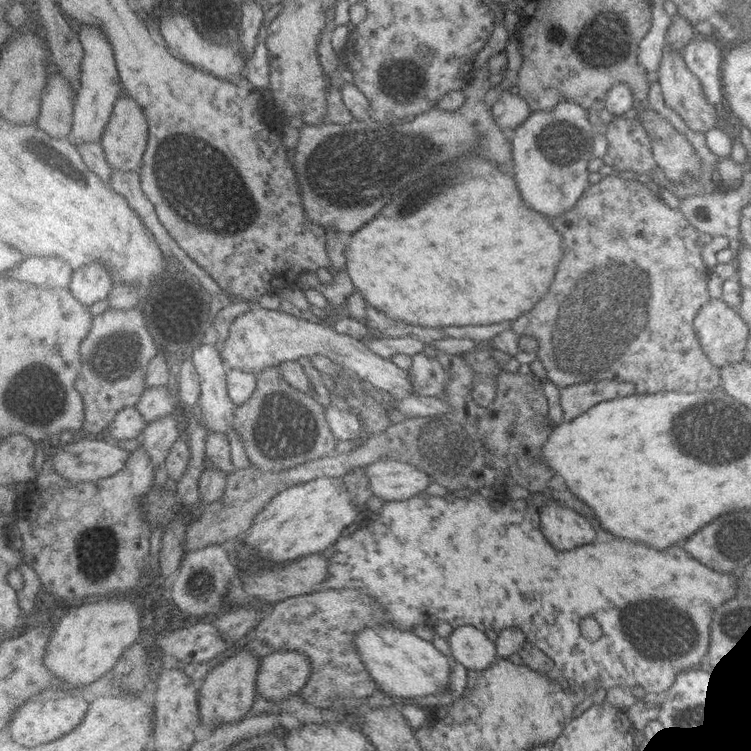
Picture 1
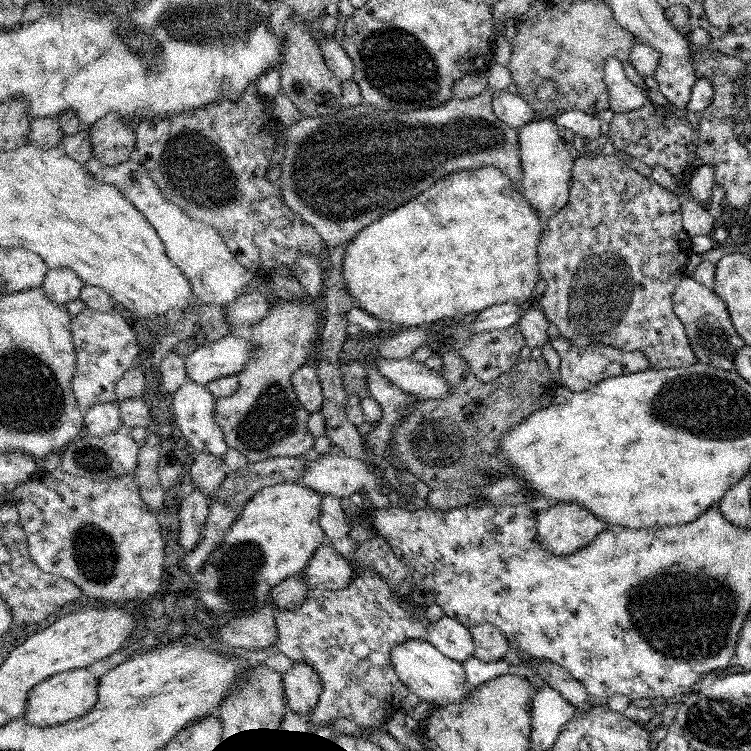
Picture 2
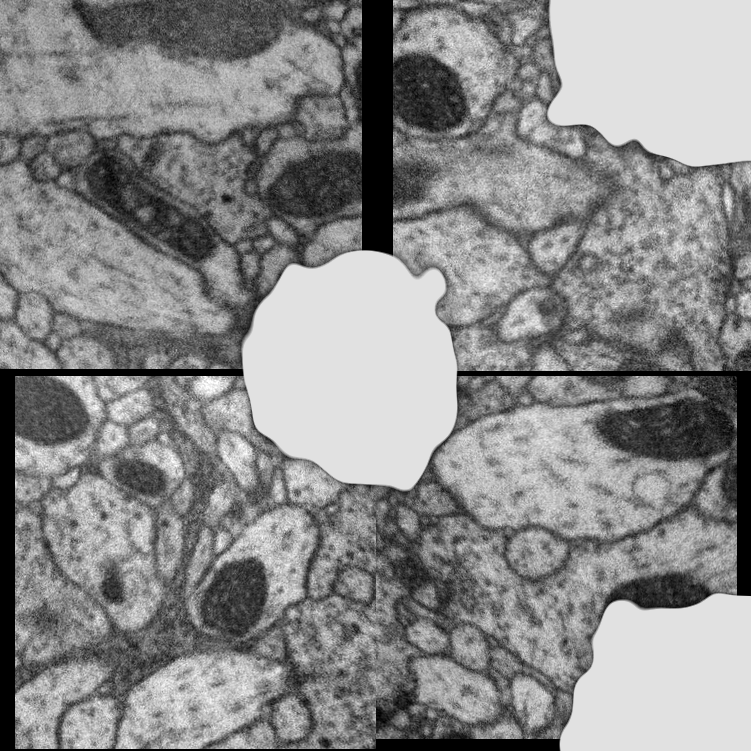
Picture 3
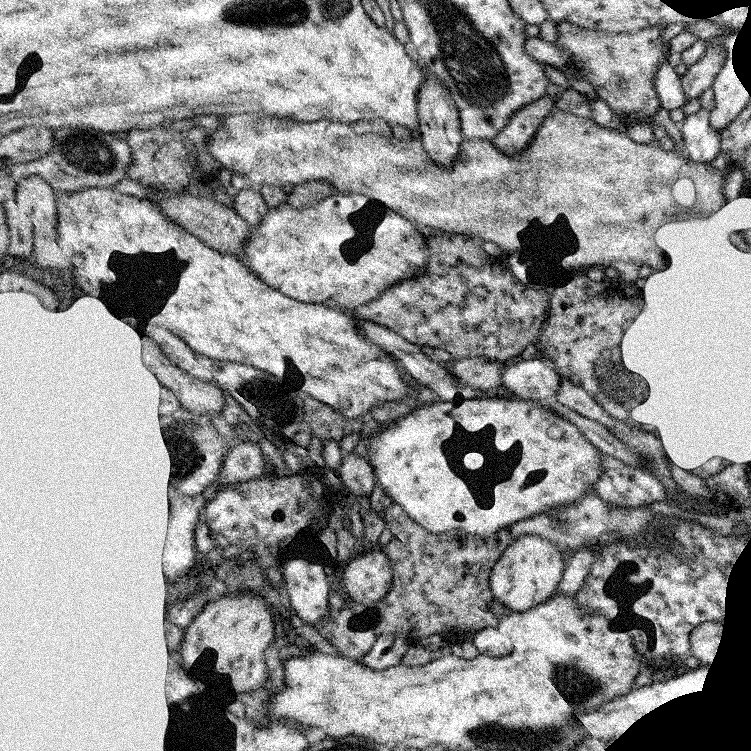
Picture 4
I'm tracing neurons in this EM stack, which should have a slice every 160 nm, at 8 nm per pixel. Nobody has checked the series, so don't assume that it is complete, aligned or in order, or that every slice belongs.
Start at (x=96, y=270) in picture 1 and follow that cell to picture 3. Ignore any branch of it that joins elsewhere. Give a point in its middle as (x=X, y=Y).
(x=37, y=316)

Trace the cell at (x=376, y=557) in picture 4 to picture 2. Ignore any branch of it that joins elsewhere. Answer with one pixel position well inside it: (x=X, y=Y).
(x=331, y=570)

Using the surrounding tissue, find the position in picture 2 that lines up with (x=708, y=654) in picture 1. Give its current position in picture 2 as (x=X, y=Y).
(x=735, y=648)

